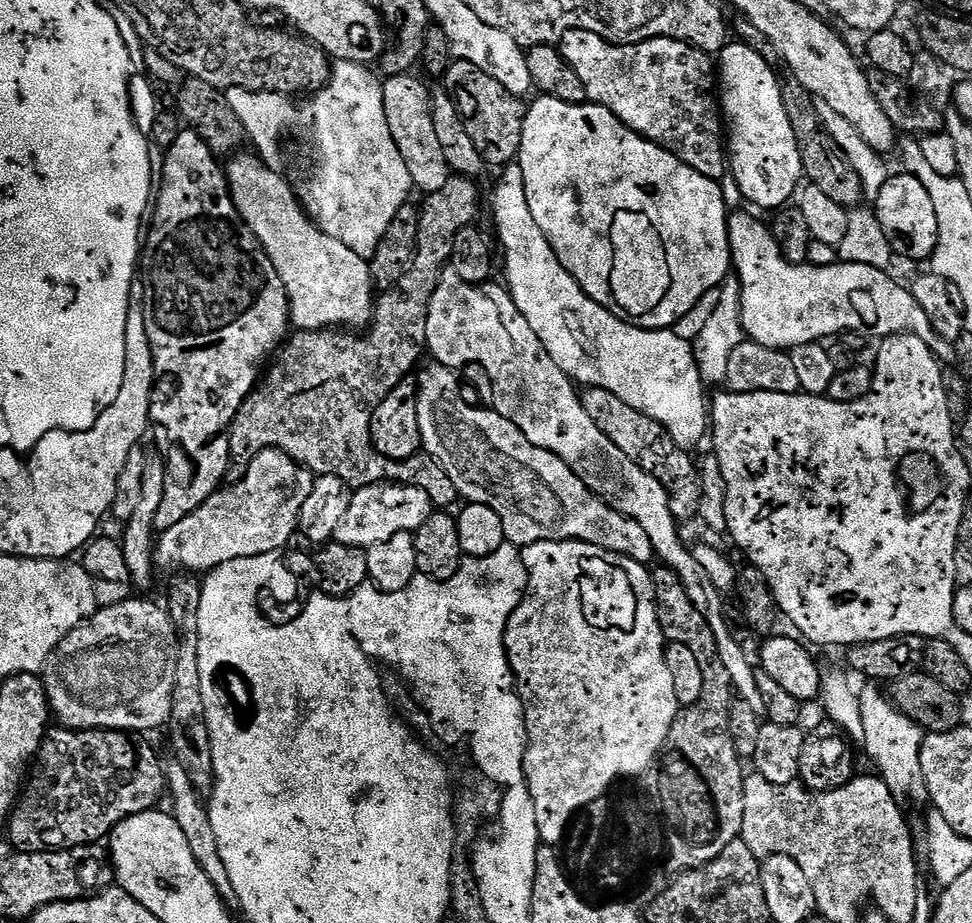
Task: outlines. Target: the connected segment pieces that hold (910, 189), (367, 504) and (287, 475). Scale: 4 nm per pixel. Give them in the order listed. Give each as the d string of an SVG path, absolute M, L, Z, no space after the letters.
M907 174L889 175L874 202L874 211L884 239L890 242L897 257L904 256L905 261L924 262L932 256L939 238L938 216L934 212L933 203L927 197L925 186L922 186L918 178Z
M397 483L371 484L351 493L346 515L342 522L338 522L334 540L338 544L367 550L378 542L386 542L386 538L394 538L394 534L415 533L416 529L422 526L422 522L432 516L433 511L430 494L426 494L426 490L418 486Z
M279 448L266 449L253 458L239 481L221 487L198 510L182 518L178 526L159 533L155 567L207 574L231 560L279 553L291 542L292 535L297 535L302 502L310 494L313 479L312 472Z

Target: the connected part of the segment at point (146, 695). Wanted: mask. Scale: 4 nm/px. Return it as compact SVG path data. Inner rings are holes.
M131 598L118 602L117 605L106 605L97 607L96 611L82 621L50 654L50 658L44 664L42 679L44 689L48 695L48 706L53 717L56 716L61 725L66 728L118 728L126 732L137 734L148 734L151 728L163 729L170 718L170 698L174 694L174 670L178 670L178 654L180 653L180 634L176 631L176 626L168 616L167 607L155 604L152 600L137 600Z

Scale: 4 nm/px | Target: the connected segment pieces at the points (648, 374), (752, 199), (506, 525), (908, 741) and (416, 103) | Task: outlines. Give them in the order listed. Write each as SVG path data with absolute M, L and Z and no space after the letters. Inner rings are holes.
M519 163L505 164L501 172L504 173L492 192L492 216L496 219L496 236L500 239L501 250L504 251L504 276L508 279L506 287L522 318L530 322L530 330L538 334L544 349L550 354L550 358L554 358L558 370L565 372L577 385L601 388L610 390L610 394L618 394L622 402L654 418L654 422L662 425L680 448L693 450L703 440L705 443L710 432L710 404L706 396L704 400L704 380L708 384L723 385L730 354L734 354L736 347L746 340L740 317L740 280L732 274L724 281L720 288L722 299L718 301L714 315L698 333L698 338L691 343L678 338L672 330L636 328L594 302L594 298L584 293L582 286L566 271L562 262L558 262L550 242L542 234L542 230L538 230L538 222L534 222L534 214L530 214Z
M729 42L718 54L718 104L726 125L726 160L730 165L735 191L740 191L750 203L771 210L785 207L791 201L788 199L797 195L804 176L798 142L790 127L790 118L786 118L786 106L782 106L782 80L776 77L776 71L773 65L765 62L762 54L743 42Z
M428 362L425 368L424 366L425 364L419 369L420 380L416 384L416 409L423 451L433 456L442 466L442 470L450 474L450 482L454 482L457 493L465 501L485 504L498 514L507 543L523 550L538 542L581 540L587 544L602 546L602 550L610 550L614 554L637 560L645 566L653 563L650 537L646 530L642 530L642 526L638 526L638 522L614 510L601 496L595 496L584 485L582 478L578 478L578 474L574 474L574 470L570 470L570 466L562 462L562 458L534 446L534 442L530 442L530 438L526 438L526 434L522 434L522 430L518 430L514 422L502 418L502 414L491 407L471 408L462 402L459 394L461 381L453 369L435 362Z
M868 686L865 692L859 693L864 731L862 747L868 751L869 758L876 763L875 771L880 779L886 782L886 786L890 786L890 790L895 792L897 797L909 796L912 800L927 801L928 791L926 782L922 778L920 761L920 751L926 733L913 720L906 718L906 714L895 708L885 693L883 696L876 688L879 687Z
M389 76L383 81L384 86L384 106L386 108L386 122L390 124L390 134L394 134L394 142L406 160L406 170L410 172L410 178L417 189L421 188L424 194L440 190L447 182L450 169L442 154L442 146L438 146L438 138L434 135L434 124L432 122L432 111L429 101L426 99L426 92L420 88L408 88L404 96L400 96L401 77Z

